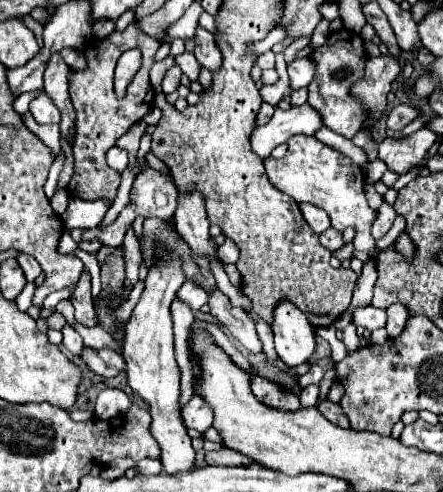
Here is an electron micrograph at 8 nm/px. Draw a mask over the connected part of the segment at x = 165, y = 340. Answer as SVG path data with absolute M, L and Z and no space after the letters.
M161 239L155 241L155 261L149 267L149 275L145 279L145 289L129 323L125 325L123 339L123 357L127 363L129 387L141 395L141 399L149 405L153 423L151 435L157 439L161 447L161 463L165 473L175 475L181 471L191 471L195 461L195 451L191 447L191 437L185 431L179 411L179 365L175 361L173 347L173 321L169 313L169 305L175 299L179 287L185 283L185 273L181 269L181 259L177 253L167 247Z

